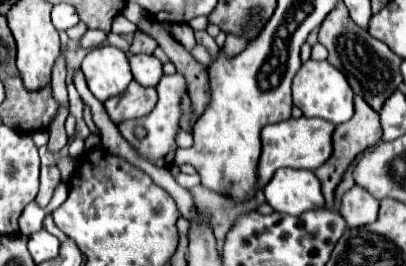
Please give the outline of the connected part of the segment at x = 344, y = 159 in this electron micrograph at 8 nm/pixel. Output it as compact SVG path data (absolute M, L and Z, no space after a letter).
M355 95L355 115L353 115L353 119L349 119L347 123L337 125L337 129L335 129L335 133L333 133L333 155L325 161L325 165L321 165L319 169L315 169L315 175L317 175L317 179L321 181L323 195L325 195L325 201L327 201L327 207L329 207L329 209L333 207L333 191L335 191L337 183L341 181L343 171L349 167L349 163L351 163L361 151L373 147L373 145L379 143L379 141L381 141L379 113L373 111L373 109L363 101L363 97Z

